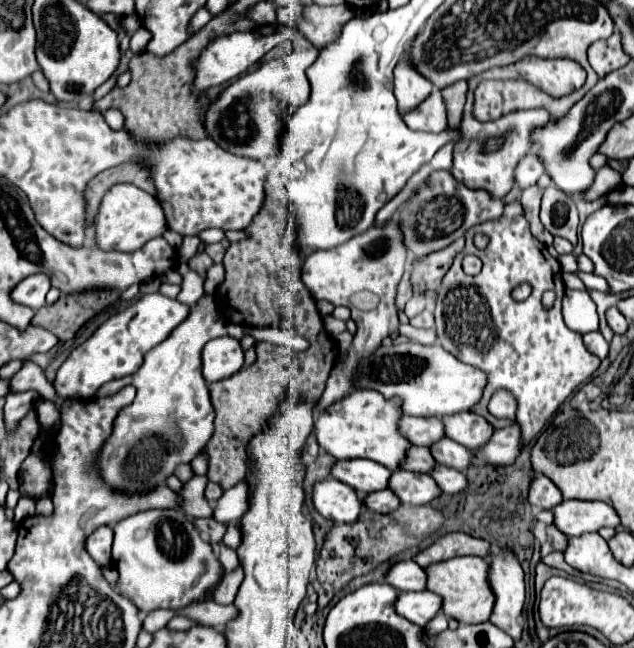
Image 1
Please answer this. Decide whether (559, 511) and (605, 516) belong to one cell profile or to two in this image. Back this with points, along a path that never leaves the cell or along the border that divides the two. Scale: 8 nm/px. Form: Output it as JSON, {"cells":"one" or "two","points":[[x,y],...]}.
{"cells":"one","points":[[582,519]]}

